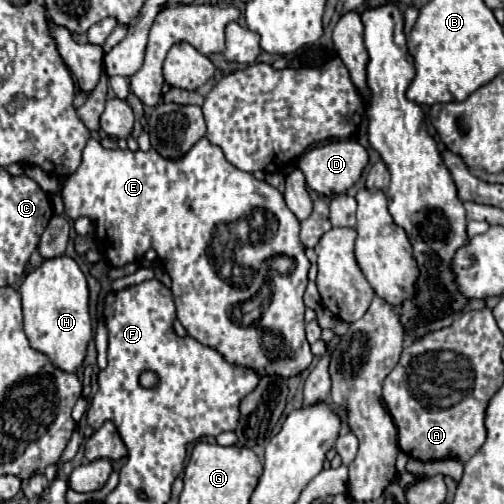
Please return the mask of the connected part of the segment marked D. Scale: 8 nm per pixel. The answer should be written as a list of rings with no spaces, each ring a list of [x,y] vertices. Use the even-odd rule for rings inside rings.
[[[339,140],[339,142],[327,142],[327,144],[319,144],[319,146],[309,148],[299,158],[299,168],[303,170],[307,186],[311,190],[331,198],[333,194],[343,194],[345,190],[349,190],[359,180],[363,168],[367,166],[367,160],[369,160],[367,150],[359,142]]]

